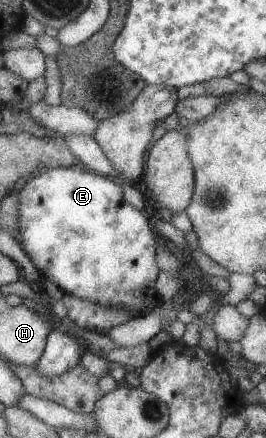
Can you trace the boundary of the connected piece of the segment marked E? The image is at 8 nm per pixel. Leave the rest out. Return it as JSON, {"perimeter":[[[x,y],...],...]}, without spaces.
{"perimeter":[[[81,166],[57,167],[27,178],[18,191],[18,229],[23,249],[41,277],[57,283],[63,294],[71,294],[102,306],[146,314],[163,300],[155,287],[160,272],[154,256],[155,237],[141,213],[123,200],[121,182]]]}

